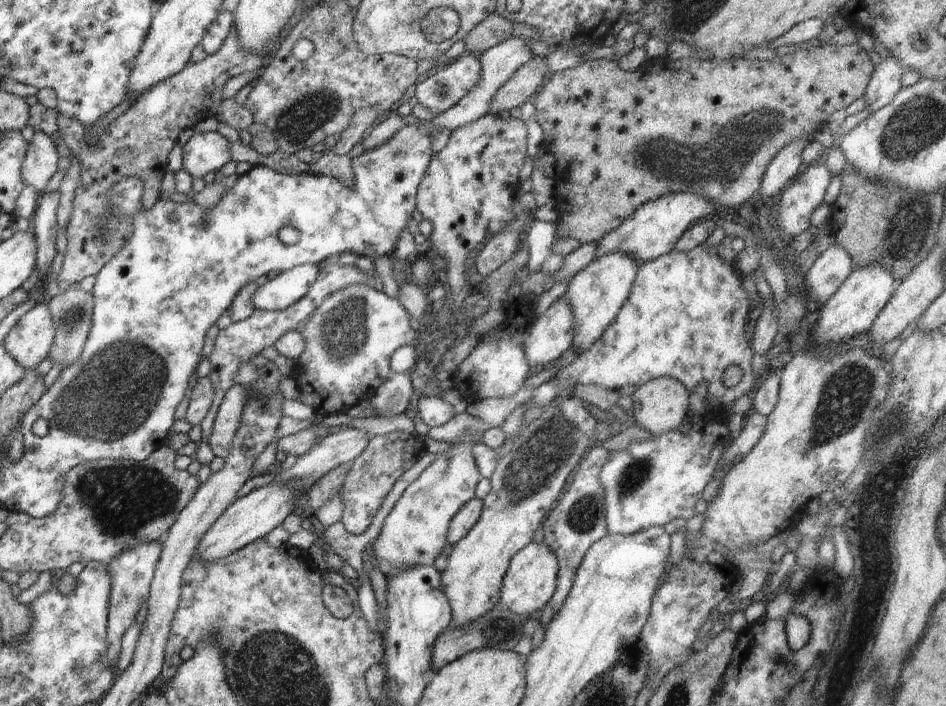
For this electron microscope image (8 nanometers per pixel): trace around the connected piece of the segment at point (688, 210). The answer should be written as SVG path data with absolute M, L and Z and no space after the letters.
M672 193L662 195L639 206L616 230L609 232L598 242L595 258L610 253L627 253L638 265L672 252L678 239L688 228L707 214L713 214L715 206L699 193Z

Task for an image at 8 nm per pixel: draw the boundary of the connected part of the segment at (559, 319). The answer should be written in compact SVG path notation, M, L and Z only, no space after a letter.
M565 294L533 321L524 340L525 357L531 369L542 369L573 346L573 322Z

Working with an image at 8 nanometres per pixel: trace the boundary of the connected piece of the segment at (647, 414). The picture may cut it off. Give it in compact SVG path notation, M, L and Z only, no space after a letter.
M660 377L636 388L631 395L632 421L658 436L676 431L688 416L687 388L676 379Z

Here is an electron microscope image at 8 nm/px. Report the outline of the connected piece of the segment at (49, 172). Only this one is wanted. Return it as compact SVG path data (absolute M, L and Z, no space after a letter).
M35 132L21 166L22 182L25 186L35 188L40 194L46 190L48 180L57 171L57 139Z

